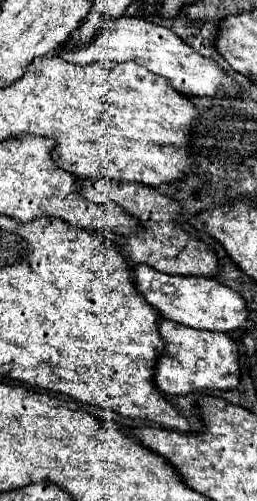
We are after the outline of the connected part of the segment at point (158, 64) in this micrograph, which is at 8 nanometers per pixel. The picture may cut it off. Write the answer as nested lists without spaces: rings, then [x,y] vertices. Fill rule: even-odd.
[[[135,16],[115,18],[115,22],[107,22],[107,26],[103,26],[103,30],[99,30],[99,34],[95,34],[95,38],[87,46],[83,46],[83,50],[75,50],[75,54],[67,54],[63,52],[63,44],[61,44],[55,50],[55,54],[71,64],[93,64],[99,60],[111,60],[111,62],[133,60],[145,66],[147,70],[163,76],[177,92],[185,96],[189,94],[215,96],[217,92],[223,92],[227,96],[237,96],[241,92],[239,84],[233,82],[215,62],[203,58],[191,46],[181,42],[173,30],[157,26],[145,18],[135,18]]]

